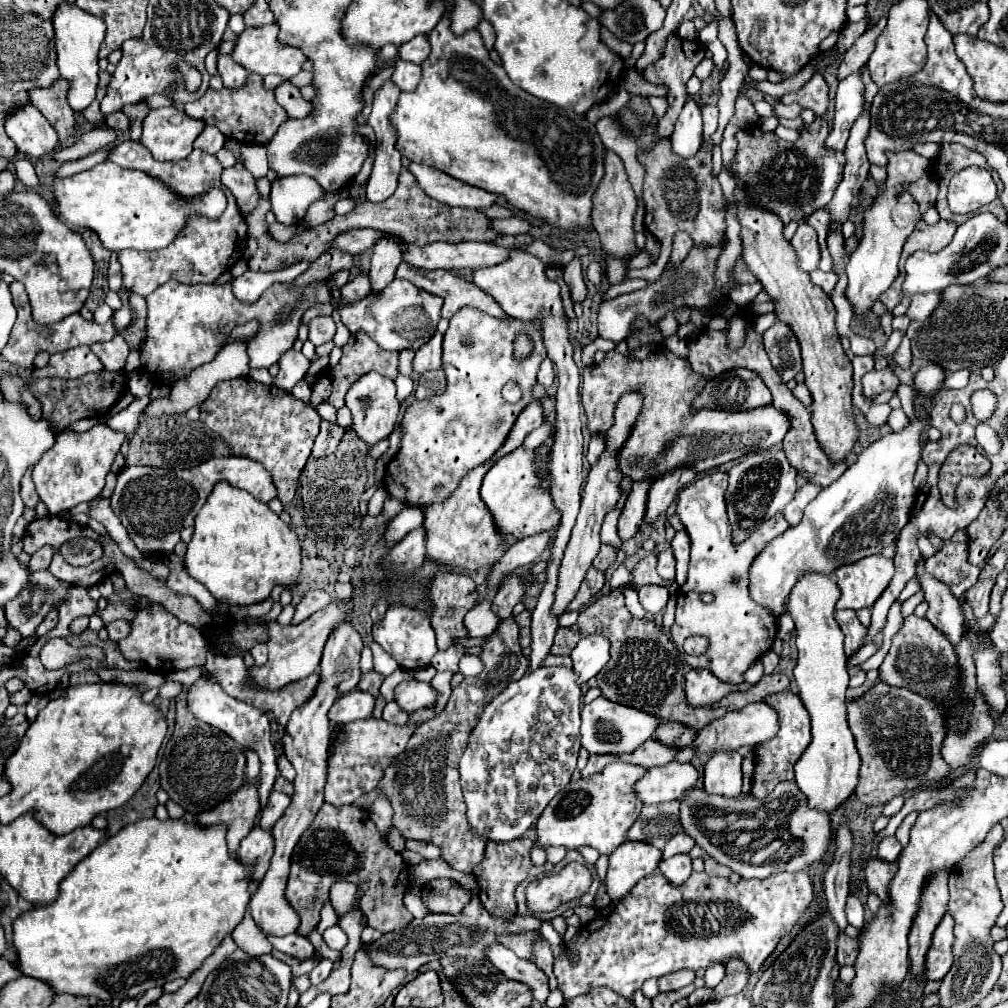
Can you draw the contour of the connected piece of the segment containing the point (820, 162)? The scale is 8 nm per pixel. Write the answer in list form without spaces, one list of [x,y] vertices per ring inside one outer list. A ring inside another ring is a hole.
[[[819,117],[805,131],[801,131],[801,139],[797,143],[781,141],[775,133],[761,131],[757,125],[749,125],[737,133],[739,147],[731,165],[733,177],[745,177],[743,181],[749,183],[747,191],[753,203],[775,211],[785,225],[789,221],[809,217],[813,211],[825,207],[831,201],[845,165],[843,153],[825,149],[827,135],[829,125]]]

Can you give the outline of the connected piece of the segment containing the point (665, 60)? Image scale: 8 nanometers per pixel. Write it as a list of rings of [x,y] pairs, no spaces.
[[[673,33],[673,35],[669,35],[669,39],[667,39],[667,47],[665,47],[665,51],[663,51],[663,57],[661,57],[659,61],[651,63],[651,65],[645,69],[643,77],[645,77],[647,81],[657,83],[657,85],[665,85],[665,87],[669,89],[669,99],[667,99],[667,101],[669,101],[669,109],[667,109],[667,113],[659,119],[659,125],[657,125],[661,137],[669,137],[669,135],[672,134],[675,121],[677,121],[677,117],[679,117],[679,113],[681,113],[681,105],[683,105],[683,102],[685,104],[685,95],[687,95],[685,83],[687,83],[687,79],[693,75],[693,69],[697,67],[697,63],[699,63],[703,57],[705,57],[705,49],[703,49],[703,45],[701,45],[699,41],[683,39],[683,37],[679,37],[677,33]]]

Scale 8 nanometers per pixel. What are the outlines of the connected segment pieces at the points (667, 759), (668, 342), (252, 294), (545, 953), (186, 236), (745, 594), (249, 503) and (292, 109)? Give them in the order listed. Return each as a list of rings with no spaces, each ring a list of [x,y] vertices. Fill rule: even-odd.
[[[651,739],[651,741],[645,741],[641,747],[637,747],[637,751],[633,751],[629,755],[619,755],[619,759],[625,763],[633,763],[643,769],[649,769],[649,767],[671,763],[675,755],[677,755],[677,749]]]
[[[673,335],[673,337],[667,337],[667,339],[663,339],[663,345],[665,345],[665,347],[669,347],[671,351],[675,351],[675,355],[681,355],[681,357],[687,357],[687,355],[689,355],[687,343],[685,343],[683,339],[679,339],[677,335]]]
[[[301,261],[301,263],[289,265],[281,271],[271,271],[271,273],[259,273],[259,271],[247,269],[241,277],[235,277],[231,281],[233,295],[239,297],[243,303],[255,303],[267,287],[271,287],[273,283],[279,283],[279,281],[287,283],[287,279],[291,283],[295,277],[299,277],[303,271],[307,271],[309,265],[311,265],[309,261]],[[255,275],[257,275],[257,281],[255,281]]]
[[[541,935],[541,943],[537,943],[537,947],[533,949],[533,963],[545,971],[545,975],[549,977],[549,989],[555,991],[557,989],[557,979],[553,975],[553,951],[549,941]]]
[[[225,189],[223,193],[227,195],[227,209],[219,219],[189,215],[189,219],[193,219],[193,225],[187,225],[181,235],[177,235],[177,239],[161,253],[142,253],[133,249],[120,251],[119,263],[125,289],[147,297],[159,285],[175,277],[187,277],[185,283],[213,283],[223,271],[229,271],[237,259],[243,257],[243,245],[247,245],[247,223],[245,217],[241,217],[231,191]]]
[[[715,471],[701,475],[695,483],[687,485],[679,493],[677,501],[677,515],[681,517],[685,531],[691,539],[691,563],[689,563],[689,577],[677,593],[677,609],[675,609],[675,623],[671,627],[671,639],[677,649],[683,653],[683,641],[687,637],[703,635],[709,639],[709,647],[703,655],[687,655],[683,659],[693,669],[709,669],[721,681],[739,685],[743,683],[743,673],[747,667],[759,659],[761,653],[769,651],[777,633],[777,617],[765,607],[757,605],[749,597],[749,567],[753,559],[761,553],[761,549],[781,535],[789,523],[779,513],[773,517],[773,523],[765,523],[763,529],[757,529],[745,539],[741,545],[731,545],[731,523],[725,511],[725,489],[727,489],[727,473]],[[713,593],[711,603],[703,603],[701,595]]]
[[[221,481],[195,517],[195,533],[187,545],[185,567],[217,601],[243,607],[265,601],[275,585],[287,589],[297,585],[301,573],[301,545],[297,533],[265,503]]]
[[[289,81],[281,83],[275,87],[275,99],[277,103],[283,105],[283,109],[287,111],[289,117],[295,117],[295,119],[303,119],[309,115],[311,111],[311,103],[305,101],[299,93],[299,87],[291,85]]]

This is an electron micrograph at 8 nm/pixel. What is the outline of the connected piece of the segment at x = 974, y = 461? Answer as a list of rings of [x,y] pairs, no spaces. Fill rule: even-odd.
[[[961,445],[957,447],[945,461],[945,465],[941,467],[939,473],[939,491],[943,497],[943,503],[951,509],[957,507],[955,503],[955,489],[957,483],[961,481],[961,477],[969,475],[975,479],[983,479],[991,469],[991,461],[981,455],[975,447],[969,445]]]

